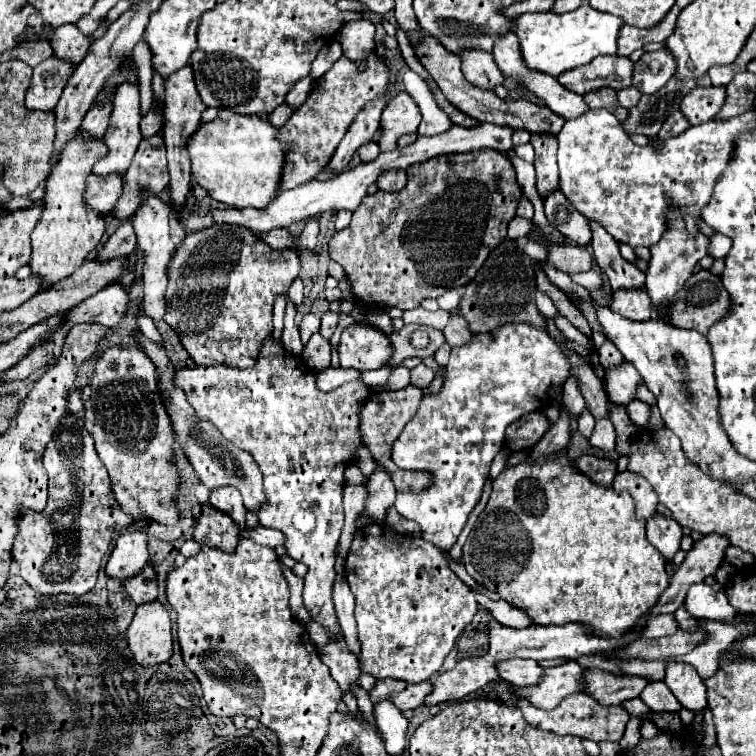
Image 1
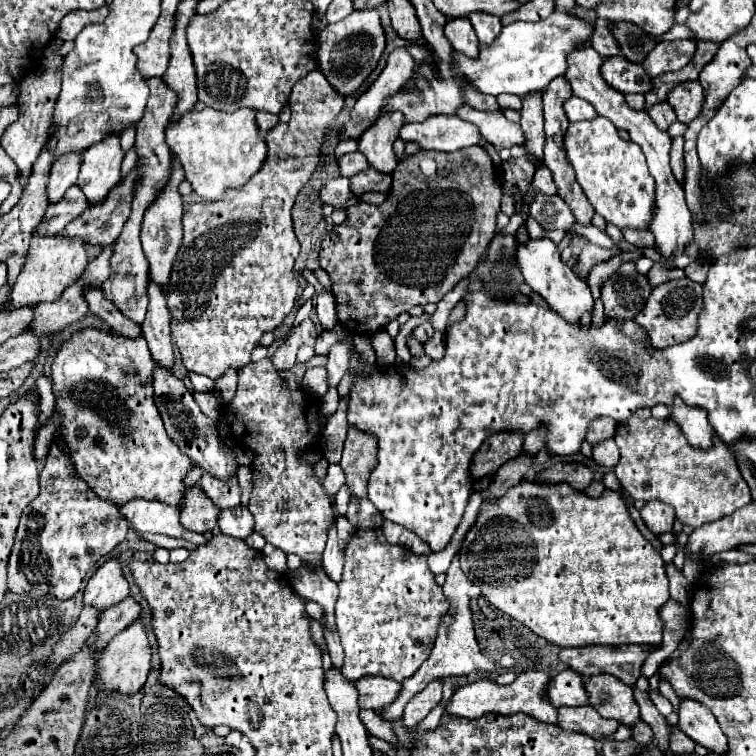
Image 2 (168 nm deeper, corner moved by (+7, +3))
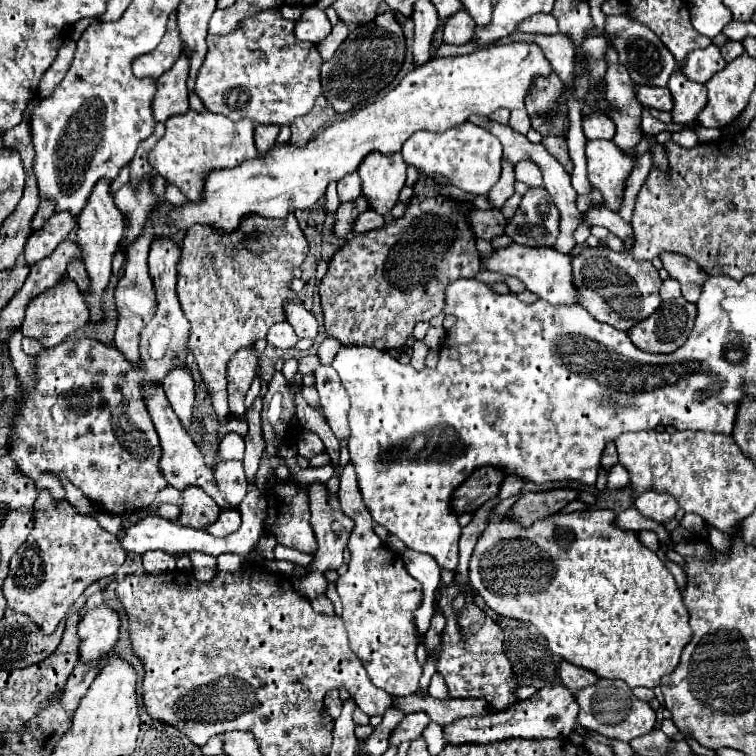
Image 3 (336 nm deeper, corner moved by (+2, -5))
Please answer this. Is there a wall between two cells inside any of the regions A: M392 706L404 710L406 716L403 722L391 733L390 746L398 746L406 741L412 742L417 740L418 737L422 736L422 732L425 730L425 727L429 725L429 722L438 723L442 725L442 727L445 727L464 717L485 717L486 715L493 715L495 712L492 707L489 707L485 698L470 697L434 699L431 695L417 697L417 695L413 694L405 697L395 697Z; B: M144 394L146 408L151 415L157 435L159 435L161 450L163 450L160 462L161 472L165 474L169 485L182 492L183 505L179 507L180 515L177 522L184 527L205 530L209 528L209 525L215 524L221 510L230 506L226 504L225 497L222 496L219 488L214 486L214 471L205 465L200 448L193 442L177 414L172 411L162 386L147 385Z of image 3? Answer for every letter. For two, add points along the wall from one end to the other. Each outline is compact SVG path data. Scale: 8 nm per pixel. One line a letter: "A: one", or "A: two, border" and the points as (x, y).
A: two, border (405, 713), (422, 710), (430, 721)
B: two, border (182, 492), (191, 485), (197, 486), (208, 494), (222, 509)

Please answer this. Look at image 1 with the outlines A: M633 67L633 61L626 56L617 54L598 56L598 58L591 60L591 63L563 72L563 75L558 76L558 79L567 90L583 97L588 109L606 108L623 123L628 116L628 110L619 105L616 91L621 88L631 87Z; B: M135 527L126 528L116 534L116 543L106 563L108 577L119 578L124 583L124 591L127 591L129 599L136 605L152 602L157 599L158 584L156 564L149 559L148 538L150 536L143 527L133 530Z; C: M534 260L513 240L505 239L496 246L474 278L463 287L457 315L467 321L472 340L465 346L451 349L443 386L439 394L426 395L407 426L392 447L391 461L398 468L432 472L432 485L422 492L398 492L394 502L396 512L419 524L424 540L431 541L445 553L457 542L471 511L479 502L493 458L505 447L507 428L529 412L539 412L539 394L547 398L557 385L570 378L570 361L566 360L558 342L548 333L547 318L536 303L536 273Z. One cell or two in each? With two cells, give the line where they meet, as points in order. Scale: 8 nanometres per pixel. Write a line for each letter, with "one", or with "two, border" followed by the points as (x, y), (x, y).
A: two, border (615, 91), (611, 87), (603, 86), (589, 91), (582, 96)
B: two, border (149, 560), (141, 570), (123, 582)
C: two, border (547, 332), (529, 323), (507, 322), (489, 331), (472, 335)

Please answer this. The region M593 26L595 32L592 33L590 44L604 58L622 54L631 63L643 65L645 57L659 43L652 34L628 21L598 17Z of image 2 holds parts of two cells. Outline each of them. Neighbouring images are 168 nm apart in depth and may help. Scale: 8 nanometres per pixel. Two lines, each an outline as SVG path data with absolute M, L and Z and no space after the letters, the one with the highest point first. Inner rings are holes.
M598 17L593 26L595 26L595 32L592 33L590 42L592 48L604 58L620 54L620 48L616 44L615 37L611 34L609 20Z
M609 20L612 36L625 59L643 65L645 57L656 48L656 37L646 33L641 27L628 21Z

